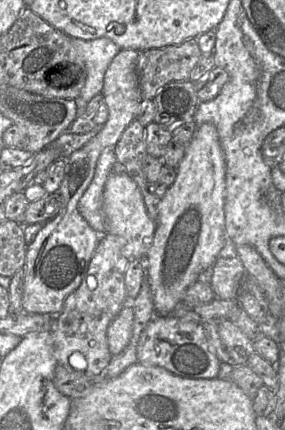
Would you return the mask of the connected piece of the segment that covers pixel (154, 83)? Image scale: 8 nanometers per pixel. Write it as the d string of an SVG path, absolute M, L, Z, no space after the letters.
M197 38L140 52L137 75L143 99L153 100L158 91L171 82L189 80L201 56Z

